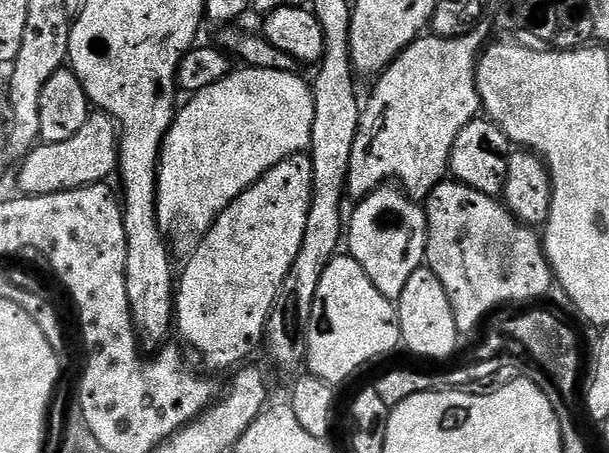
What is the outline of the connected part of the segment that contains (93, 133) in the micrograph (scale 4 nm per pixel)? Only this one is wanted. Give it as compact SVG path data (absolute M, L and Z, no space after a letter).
M91 111L89 118L65 142L37 143L17 165L18 189L24 196L43 196L109 181L118 170L120 129L106 112Z

